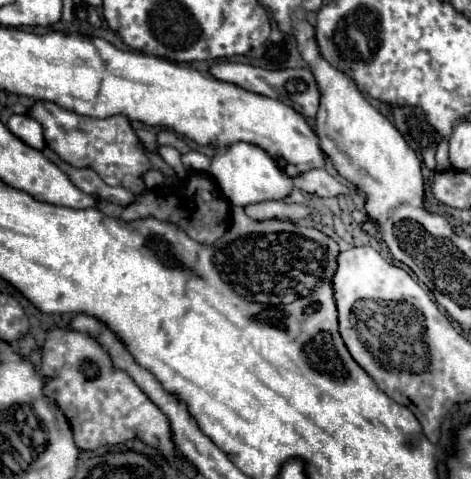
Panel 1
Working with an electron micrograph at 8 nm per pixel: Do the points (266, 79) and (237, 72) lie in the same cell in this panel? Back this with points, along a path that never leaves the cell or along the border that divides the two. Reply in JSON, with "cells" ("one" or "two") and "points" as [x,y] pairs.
{"cells":"one","points":[[265,75]]}

